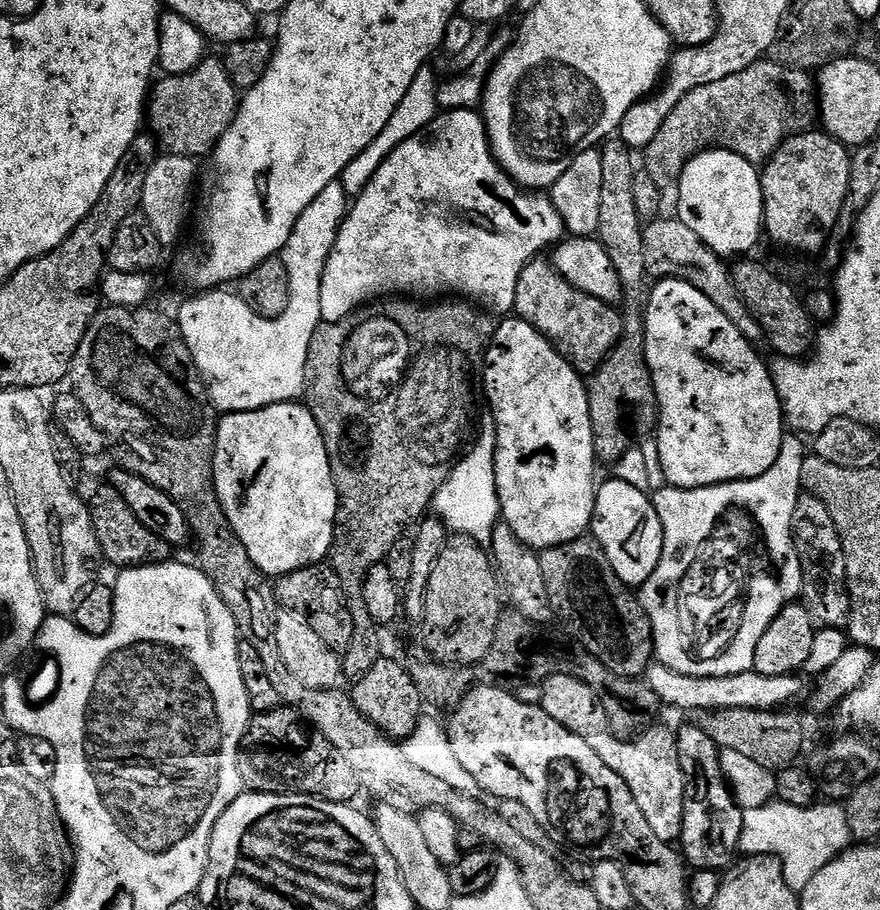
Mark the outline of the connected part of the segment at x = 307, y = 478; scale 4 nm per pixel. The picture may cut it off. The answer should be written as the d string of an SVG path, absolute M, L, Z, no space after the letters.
M300 402L271 404L249 412L229 412L216 425L214 482L218 502L234 530L246 546L246 554L258 571L279 578L299 568L309 568L326 557L332 524L342 511L336 492L337 477L331 472L330 458L312 411Z

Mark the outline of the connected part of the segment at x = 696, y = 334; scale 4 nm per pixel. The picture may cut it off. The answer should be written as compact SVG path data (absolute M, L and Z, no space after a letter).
M662 280L653 285L652 292L650 288L646 296L642 319L646 338L646 362L650 366L658 409L658 427L654 433L654 446L658 450L658 458L662 462L662 470L666 474L669 485L673 488L705 488L715 484L729 484L735 480L758 478L766 474L766 470L770 470L776 459L780 457L786 435L784 406L772 381L769 365L766 360L764 364L763 358L752 349L755 348L753 341L747 340L738 330L738 326L734 326L734 322L730 322L730 318L726 318L726 314L722 314L722 310L718 310L718 306L714 306L714 302L706 298L706 294L702 294L702 290L694 290L694 286L690 286L690 282L685 280Z

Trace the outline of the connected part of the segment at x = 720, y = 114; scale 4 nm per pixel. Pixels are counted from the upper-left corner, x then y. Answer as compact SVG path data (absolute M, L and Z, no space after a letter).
M771 58L757 60L746 66L738 74L730 74L730 78L718 78L718 82L710 82L706 86L698 86L678 102L670 110L666 122L662 122L662 130L654 134L654 142L643 149L642 156L646 170L662 186L675 185L679 181L682 170L700 152L713 148L721 148L727 152L738 154L757 166L763 165L785 144L791 136L799 136L809 131L818 120L818 84L811 71L788 68L776 64Z

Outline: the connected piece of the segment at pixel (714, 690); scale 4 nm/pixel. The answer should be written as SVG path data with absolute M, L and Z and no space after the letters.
M653 663L646 673L646 683L660 699L661 705L681 708L684 712L711 714L722 710L762 710L770 712L783 709L791 700L796 700L804 684L799 675L767 676L755 670L746 674L734 674L726 678L698 678L670 670L665 664Z

